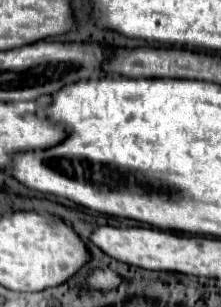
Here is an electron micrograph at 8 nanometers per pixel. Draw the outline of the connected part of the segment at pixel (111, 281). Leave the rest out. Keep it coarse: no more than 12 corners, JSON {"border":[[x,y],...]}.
{"border":[[94,271],[86,287],[110,291],[127,280],[112,271]]}

